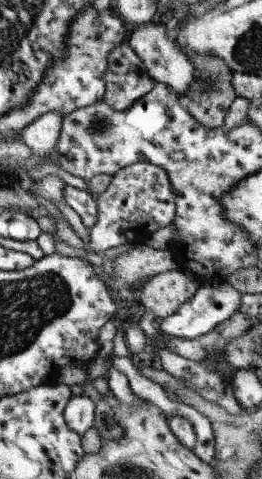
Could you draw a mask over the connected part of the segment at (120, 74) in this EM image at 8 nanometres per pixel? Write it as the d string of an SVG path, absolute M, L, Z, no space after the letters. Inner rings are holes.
M127 40L110 50L106 59L102 99L109 107L123 111L151 90L152 80Z

